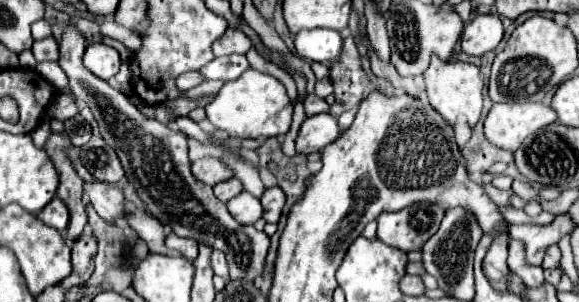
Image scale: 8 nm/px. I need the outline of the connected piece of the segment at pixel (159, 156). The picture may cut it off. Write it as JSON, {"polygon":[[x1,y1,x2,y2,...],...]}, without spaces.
{"polygon":[[77,26,63,28,59,48,59,66,69,78,71,94,91,108,95,120,99,122,103,140,117,152,127,180,135,186,139,198,147,204,147,210,163,224,171,224,175,234,181,234,183,238,203,240,209,246,223,250,227,254,231,280,253,282,263,272,265,256,269,250,269,236,255,230,253,226,241,226,239,222,235,222,235,218,231,218,231,214,227,212,227,206,215,198,213,188,199,182,191,174,191,162,187,158,187,136,181,132,173,132,157,120,145,118,127,100,125,94,91,74,81,62,87,40]]}

